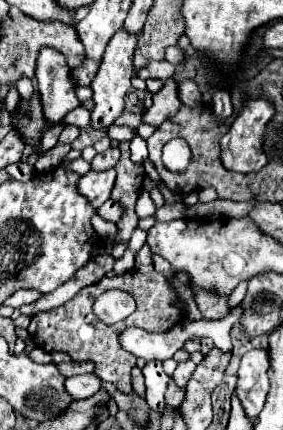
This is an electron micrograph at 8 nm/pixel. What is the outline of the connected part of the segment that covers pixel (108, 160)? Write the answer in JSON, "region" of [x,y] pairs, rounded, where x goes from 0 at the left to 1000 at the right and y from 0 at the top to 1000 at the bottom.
{"region":[[[385,344],[371,358],[343,358],[336,367],[329,367],[329,377],[322,377],[322,391],[329,395],[385,395],[385,391],[399,391],[413,377],[420,377],[420,363],[428,363],[428,353],[420,353],[420,344]]]}

